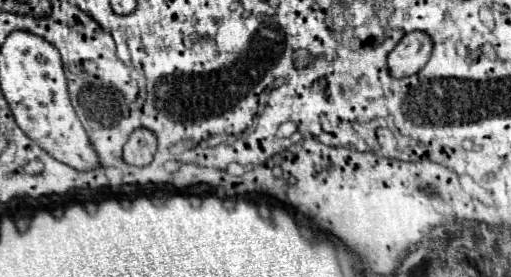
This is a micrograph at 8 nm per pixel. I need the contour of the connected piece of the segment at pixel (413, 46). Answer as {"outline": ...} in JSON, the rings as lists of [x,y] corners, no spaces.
{"outline":[[[409,32],[389,52],[387,66],[393,78],[405,78],[417,74],[431,56],[431,38],[423,32]]]}

